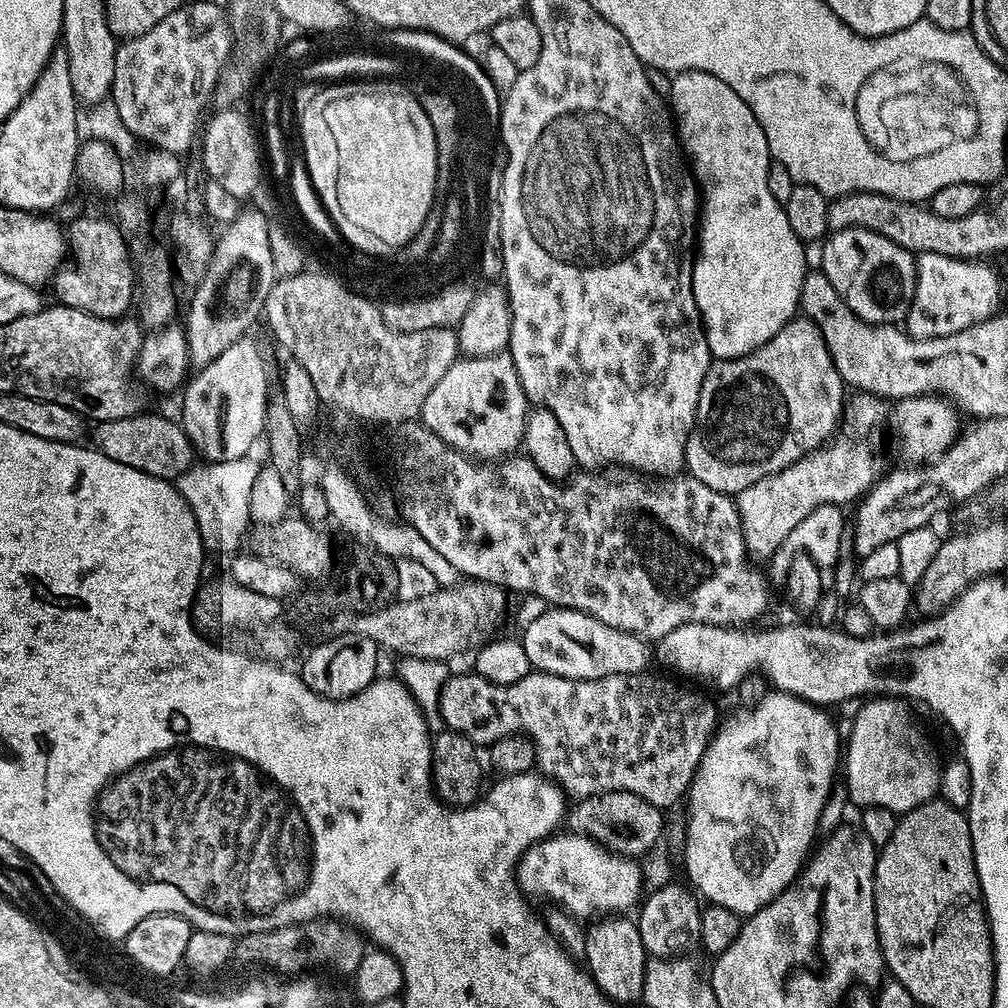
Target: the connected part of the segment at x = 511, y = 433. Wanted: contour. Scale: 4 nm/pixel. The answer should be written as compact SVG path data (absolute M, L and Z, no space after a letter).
M507 350L489 356L458 358L442 374L438 386L430 390L424 403L422 423L455 451L477 462L501 461L513 455L524 443L524 427L527 424L530 401L522 390L518 370L514 370L514 358Z

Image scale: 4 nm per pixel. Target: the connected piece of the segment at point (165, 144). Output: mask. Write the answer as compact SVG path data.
M187 4L174 9L158 26L146 30L146 34L125 39L117 47L110 93L123 125L137 141L145 140L153 149L177 154L185 154L195 140L197 143L206 120L204 111L213 103L216 83L234 51L234 28L229 13L227 16L216 4Z

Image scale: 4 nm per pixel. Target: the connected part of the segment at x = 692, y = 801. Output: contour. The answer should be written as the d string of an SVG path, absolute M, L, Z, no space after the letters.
M768 690L758 703L747 710L740 710L733 720L728 720L717 727L712 741L708 743L708 749L702 754L700 764L696 767L696 773L692 775L692 785L686 793L686 805L688 804L688 820L684 824L684 868L692 879L691 887L708 904L724 906L738 917L747 918L758 910L765 908L772 900L775 900L789 884L799 877L809 855L808 843L812 840L812 831L815 833L818 828L818 817L820 809L823 808L826 797L830 792L832 780L832 767L836 764L836 751L842 748L842 736L836 733L832 720L827 716L825 709L819 704L811 704L790 695L789 692L778 692Z

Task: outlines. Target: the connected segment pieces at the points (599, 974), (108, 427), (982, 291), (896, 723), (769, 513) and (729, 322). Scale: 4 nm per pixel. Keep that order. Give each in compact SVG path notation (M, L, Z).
M613 914L597 919L587 929L586 942L586 971L592 981L600 987L602 994L618 1006L632 1004L641 999L644 994L644 965L650 957L644 951L640 937L640 925L635 919L627 920L624 914Z
M137 411L130 418L102 420L91 429L90 440L97 452L122 462L122 466L134 466L142 474L150 474L159 480L174 482L188 468L193 467L194 449L190 438L184 433L183 423L171 420L168 416L159 416L156 412Z
M922 252L916 256L916 289L912 305L906 317L906 331L915 340L922 338L938 338L946 334L958 334L958 330L966 330L966 326L974 326L980 320L989 320L1001 311L1000 276L991 268L991 263L979 259L959 260L946 254L930 254Z
M873 697L856 714L846 738L845 791L859 808L880 807L903 814L937 795L942 769L936 752L901 697Z
M856 392L853 397L845 403L836 435L824 447L815 448L811 454L786 466L781 472L764 476L754 482L754 486L746 486L746 490L735 493L742 538L749 557L767 561L812 510L827 504L847 506L851 500L859 501L878 479L876 456L868 439L872 431L882 427L887 420L893 438L900 443L901 454L909 456L912 462L938 459L962 431L961 413L951 400L939 394L895 401L889 416L889 405L879 396Z
M678 72L671 77L671 80L670 108L674 113L674 127L678 133L678 143L690 161L690 171L698 185L698 196L702 201L698 208L698 247L695 249L692 261L694 302L700 311L706 342L713 357L716 360L736 360L739 356L750 354L754 350L758 350L758 346L770 342L770 338L774 338L774 334L778 334L778 330L782 330L782 326L786 326L786 322L797 315L800 307L800 287L806 275L806 267L804 268L806 244L794 234L790 222L786 219L784 205L776 201L774 194L770 194L770 186L766 186L766 174L770 163L768 143L764 127L758 122L758 118L754 118L750 106L746 106L746 102L742 98L738 98L738 94L734 94L734 90L730 90L730 86L726 86L726 82L722 82L722 78L714 78L714 74Z

